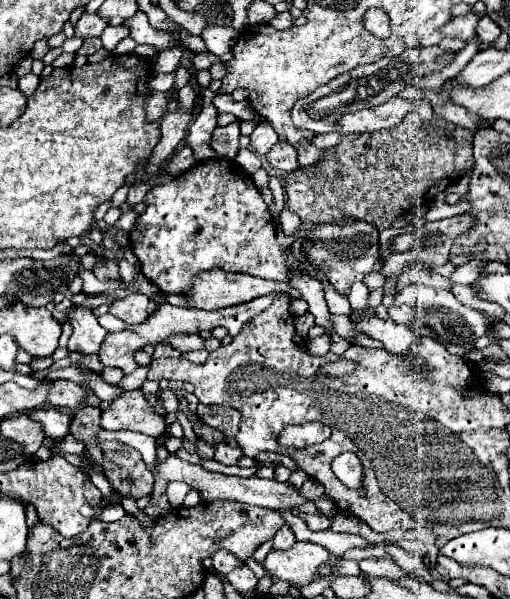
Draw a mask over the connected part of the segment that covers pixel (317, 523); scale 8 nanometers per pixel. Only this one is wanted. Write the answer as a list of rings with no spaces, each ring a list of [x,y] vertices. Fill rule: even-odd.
[[[300,512],[300,518],[308,524],[310,530],[326,530],[328,528],[328,518],[320,514],[304,514]]]

